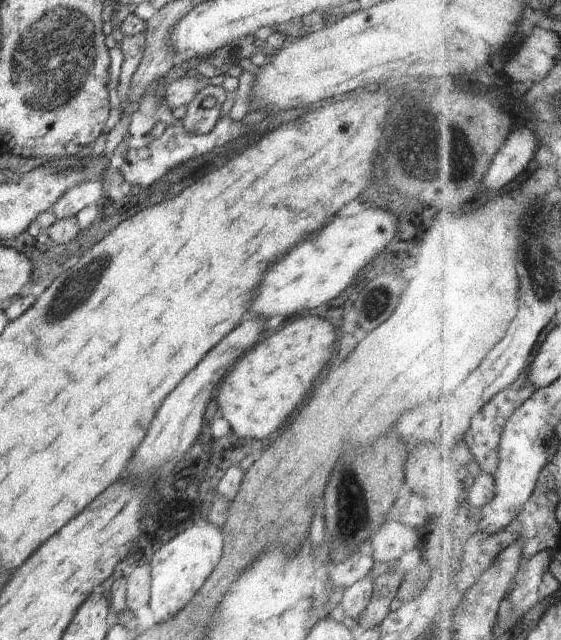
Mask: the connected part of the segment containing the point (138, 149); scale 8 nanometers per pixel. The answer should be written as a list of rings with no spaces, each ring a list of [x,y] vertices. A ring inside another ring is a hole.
[[[159,78],[157,83],[151,84],[145,90],[145,93],[138,101],[137,109],[131,113],[131,121],[124,137],[128,147],[127,155],[125,155],[125,161],[117,169],[130,185],[149,187],[173,167],[177,167],[180,163],[193,159],[193,157],[209,153],[215,147],[221,147],[227,141],[237,139],[243,133],[243,127],[245,127],[243,122],[234,122],[229,118],[229,115],[220,117],[209,133],[197,135],[189,133],[184,128],[182,120],[173,117],[172,109],[164,98],[166,87],[165,78]],[[156,123],[165,123],[167,125],[167,128],[159,138],[153,138],[149,134]]]

